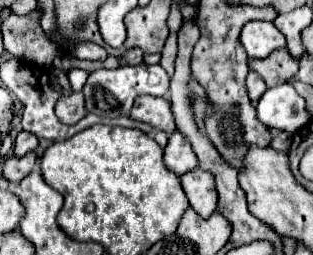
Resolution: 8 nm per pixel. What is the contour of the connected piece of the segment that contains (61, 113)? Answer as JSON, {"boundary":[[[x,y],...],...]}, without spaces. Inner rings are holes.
{"boundary":[[[71,93],[63,95],[55,105],[55,115],[65,125],[75,125],[85,117],[85,103],[83,93]]]}

